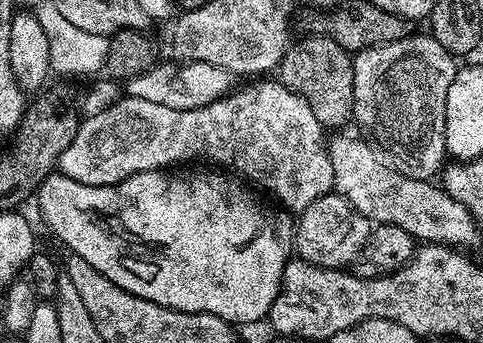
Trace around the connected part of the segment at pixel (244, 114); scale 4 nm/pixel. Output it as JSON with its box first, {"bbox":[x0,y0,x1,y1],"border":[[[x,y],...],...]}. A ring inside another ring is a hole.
{"bbox":[57,79,334,214],"border":[[[268,79],[251,80],[251,85],[243,89],[235,88],[226,96],[195,109],[164,107],[160,103],[148,103],[148,99],[123,95],[104,111],[86,117],[79,124],[72,143],[68,143],[60,155],[57,168],[64,175],[76,179],[76,183],[115,185],[137,173],[170,169],[177,166],[174,165],[177,161],[194,161],[197,157],[203,157],[206,160],[203,162],[225,167],[253,183],[259,190],[267,189],[275,197],[273,200],[291,214],[302,213],[308,203],[316,203],[316,199],[334,188],[328,137],[324,126],[316,119],[316,115],[312,115],[312,107],[308,107],[300,95],[293,93],[281,80],[264,80]]]}

